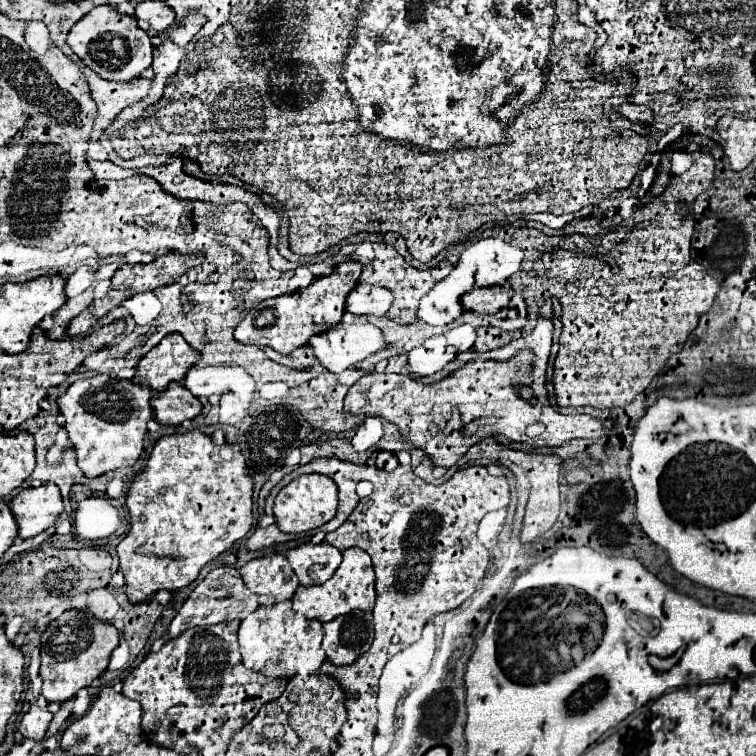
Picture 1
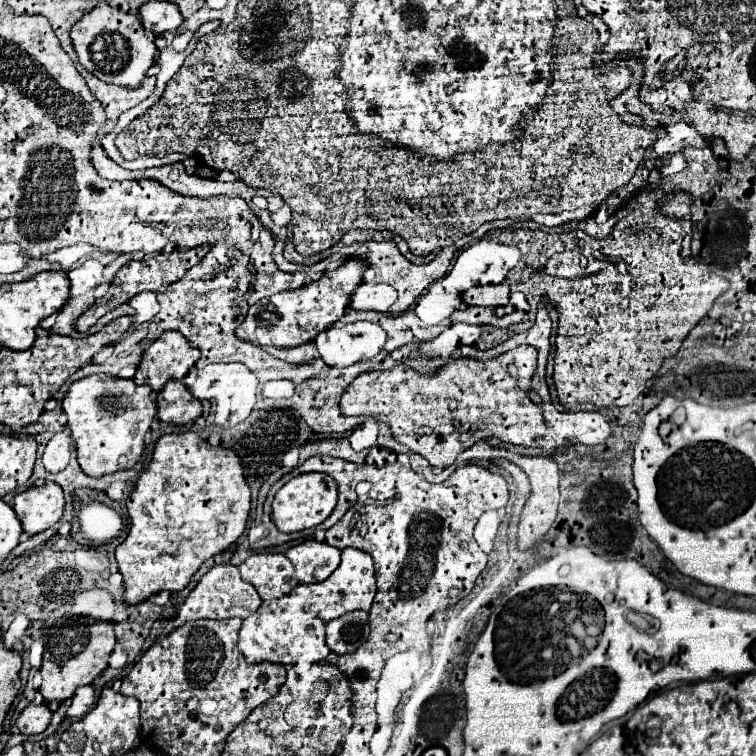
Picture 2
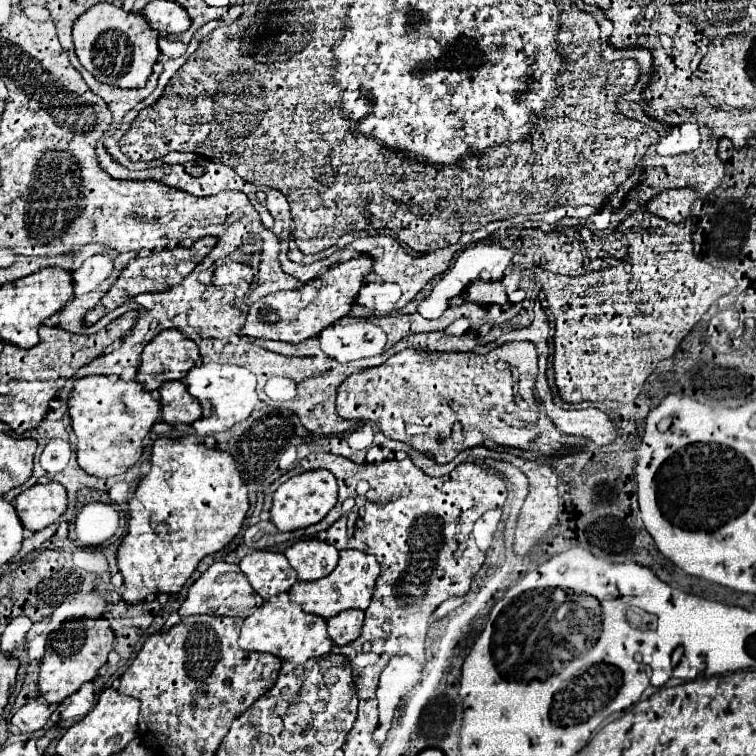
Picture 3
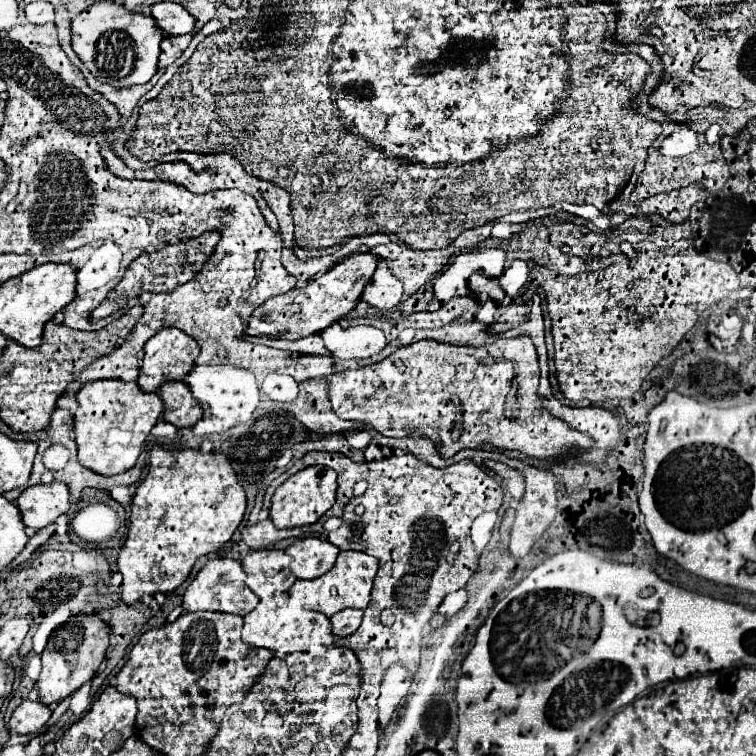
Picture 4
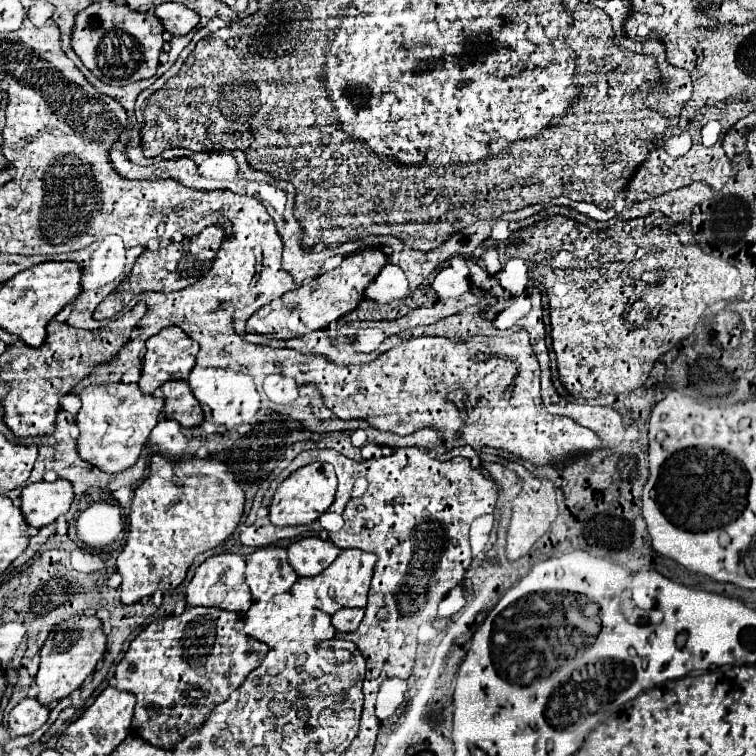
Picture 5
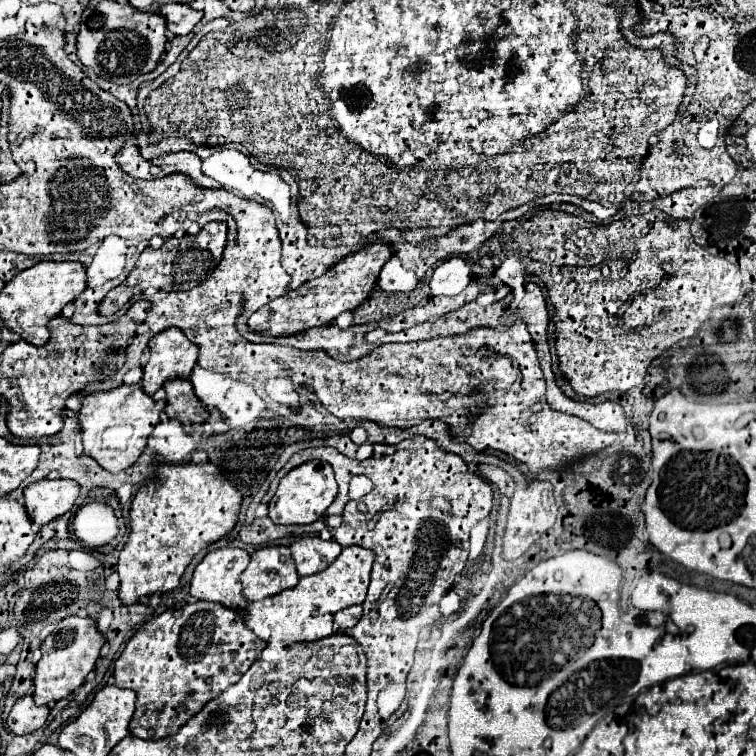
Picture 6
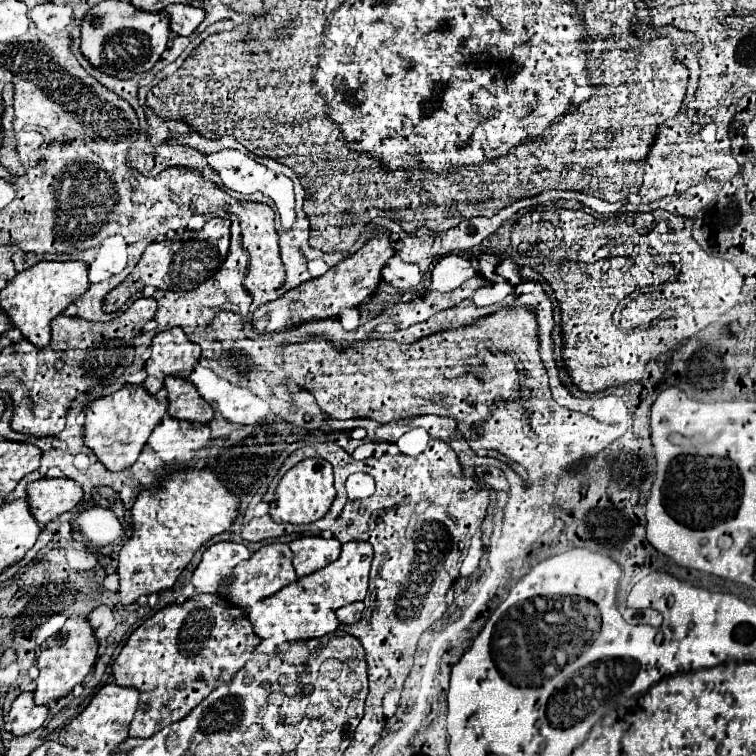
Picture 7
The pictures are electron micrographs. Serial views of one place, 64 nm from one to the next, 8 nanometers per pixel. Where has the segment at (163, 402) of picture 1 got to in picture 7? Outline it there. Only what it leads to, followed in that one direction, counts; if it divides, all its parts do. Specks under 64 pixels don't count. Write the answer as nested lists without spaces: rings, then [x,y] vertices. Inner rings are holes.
[[[168,376],[164,380],[164,388],[168,390],[168,414],[172,418],[208,424],[214,418],[212,406],[198,394],[196,386],[184,378]]]

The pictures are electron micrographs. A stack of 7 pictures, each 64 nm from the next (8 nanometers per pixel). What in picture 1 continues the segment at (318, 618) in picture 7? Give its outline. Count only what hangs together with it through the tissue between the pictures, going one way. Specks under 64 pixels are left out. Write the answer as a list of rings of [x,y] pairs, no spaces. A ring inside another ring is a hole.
[[[292,598],[278,602],[270,608],[260,606],[242,620],[238,630],[242,662],[246,668],[262,672],[272,678],[276,676],[292,678],[294,674],[302,672],[316,672],[326,660],[326,652],[322,648],[322,634],[324,634],[322,624],[300,614]]]

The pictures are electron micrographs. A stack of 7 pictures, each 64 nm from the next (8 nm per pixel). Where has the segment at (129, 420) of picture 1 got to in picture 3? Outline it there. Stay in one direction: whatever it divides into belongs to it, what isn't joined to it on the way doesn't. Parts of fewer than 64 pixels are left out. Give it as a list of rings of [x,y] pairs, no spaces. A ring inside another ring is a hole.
[[[86,376],[76,380],[68,400],[72,430],[78,438],[78,464],[92,476],[112,478],[124,474],[142,456],[142,440],[160,416],[160,400],[152,398],[138,382]]]

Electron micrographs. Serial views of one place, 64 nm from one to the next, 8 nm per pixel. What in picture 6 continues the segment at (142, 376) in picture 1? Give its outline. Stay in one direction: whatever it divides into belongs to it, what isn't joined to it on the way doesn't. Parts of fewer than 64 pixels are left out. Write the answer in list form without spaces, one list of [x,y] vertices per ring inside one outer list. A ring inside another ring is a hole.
[[[180,328],[158,332],[148,348],[150,360],[144,366],[142,388],[150,396],[160,390],[166,380],[188,378],[198,360],[198,346],[192,344]]]

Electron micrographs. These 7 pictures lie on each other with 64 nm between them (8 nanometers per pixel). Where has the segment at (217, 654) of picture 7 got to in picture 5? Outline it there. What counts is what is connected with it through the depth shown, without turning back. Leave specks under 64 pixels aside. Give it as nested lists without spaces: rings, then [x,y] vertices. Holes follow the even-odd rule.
[[[190,606],[180,616],[166,616],[148,624],[116,666],[116,688],[136,696],[132,730],[154,746],[172,746],[192,726],[206,720],[212,706],[224,702],[232,690],[260,664],[268,646],[244,636],[240,614]]]

